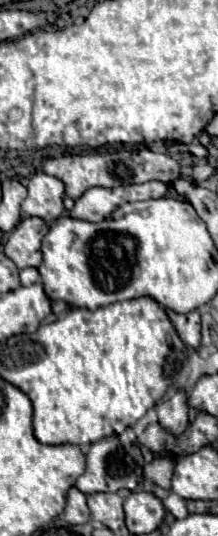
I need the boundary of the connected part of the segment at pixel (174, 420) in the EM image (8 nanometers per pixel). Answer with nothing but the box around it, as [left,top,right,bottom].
[156,391,190,437]

